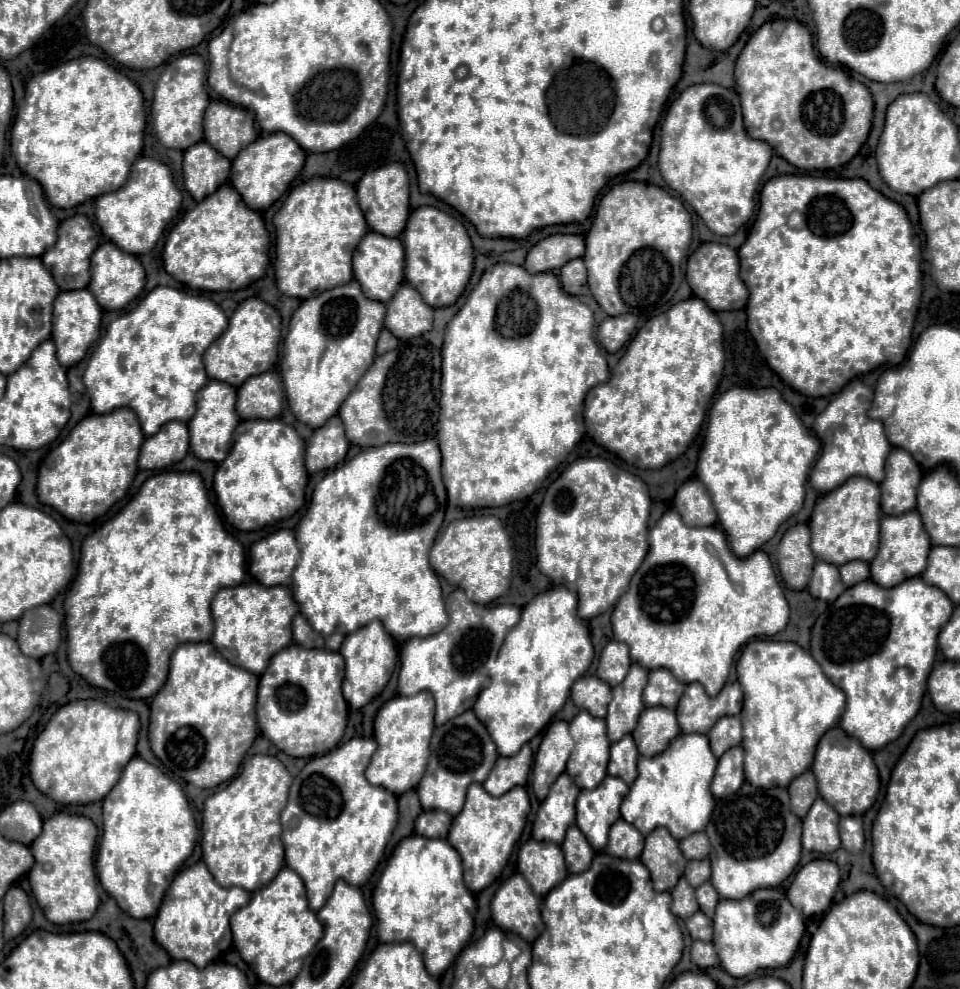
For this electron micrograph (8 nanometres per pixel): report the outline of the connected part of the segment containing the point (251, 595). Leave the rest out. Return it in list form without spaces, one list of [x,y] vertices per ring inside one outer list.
[[[244,583],[238,587],[220,589],[212,599],[214,635],[212,643],[232,665],[244,667],[254,675],[262,675],[272,659],[292,639],[290,623],[298,613],[288,587],[262,587],[260,583]]]

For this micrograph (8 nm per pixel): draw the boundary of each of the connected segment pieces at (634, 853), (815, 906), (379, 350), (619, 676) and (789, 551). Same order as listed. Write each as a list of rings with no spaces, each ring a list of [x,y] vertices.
[[[618,819],[608,833],[606,853],[620,859],[638,859],[644,847],[644,835],[624,819]]]
[[[814,859],[796,873],[788,887],[788,899],[806,917],[822,915],[830,907],[838,883],[838,865],[828,859]]]
[[[382,329],[380,331],[380,339],[378,339],[378,347],[376,347],[376,355],[382,355],[382,353],[394,349],[396,345],[398,345],[398,339],[394,335],[390,335],[390,331]]]
[[[610,641],[600,653],[596,675],[614,687],[626,677],[630,663],[632,663],[630,661],[630,649],[626,647],[626,643]]]
[[[798,523],[784,533],[776,549],[776,559],[784,583],[790,589],[806,589],[816,563],[816,557],[810,551],[810,529],[806,523]]]

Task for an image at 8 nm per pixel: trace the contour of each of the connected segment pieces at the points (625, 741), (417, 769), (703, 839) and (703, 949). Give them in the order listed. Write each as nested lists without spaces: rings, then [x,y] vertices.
[[[624,735],[618,743],[610,747],[608,775],[620,777],[624,783],[632,785],[632,781],[636,779],[636,761],[638,761],[636,743],[632,735]]]
[[[420,691],[412,697],[396,695],[378,711],[374,719],[374,739],[378,743],[376,753],[366,769],[366,779],[372,785],[384,787],[394,795],[402,795],[416,789],[430,757],[430,739],[434,733],[434,697],[430,691]]]
[[[704,831],[694,833],[680,841],[680,851],[684,853],[686,859],[706,859],[710,853],[710,841]]]
[[[694,941],[690,953],[692,953],[692,961],[694,961],[700,969],[708,969],[708,967],[716,967],[716,965],[718,965],[718,955],[716,955],[712,943]]]

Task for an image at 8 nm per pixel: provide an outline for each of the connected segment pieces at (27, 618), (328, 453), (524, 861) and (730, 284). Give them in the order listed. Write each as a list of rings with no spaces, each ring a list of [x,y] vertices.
[[[50,605],[26,611],[20,619],[16,637],[20,651],[34,659],[42,659],[48,653],[56,653],[60,645],[60,625],[62,619]]]
[[[340,417],[328,419],[326,425],[318,427],[314,435],[306,441],[306,469],[308,473],[334,469],[344,461],[348,453],[348,439]]]
[[[530,839],[518,849],[518,871],[538,897],[544,897],[566,877],[564,855],[556,843]]]
[[[702,243],[686,263],[686,281],[692,287],[694,295],[704,299],[706,305],[714,311],[734,311],[742,309],[748,301],[746,285],[738,275],[738,255],[736,249],[722,243]]]

